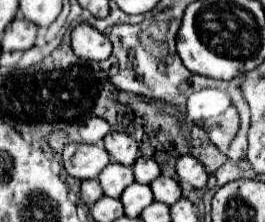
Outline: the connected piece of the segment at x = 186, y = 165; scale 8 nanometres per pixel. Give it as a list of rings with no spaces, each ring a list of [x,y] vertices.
[[[180,156],[176,162],[176,172],[182,182],[188,182],[194,188],[204,188],[208,182],[206,168],[194,156]]]

